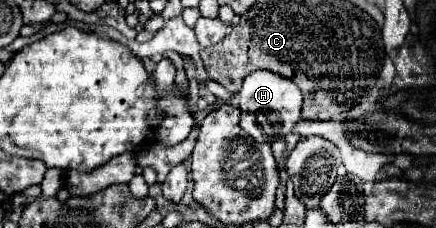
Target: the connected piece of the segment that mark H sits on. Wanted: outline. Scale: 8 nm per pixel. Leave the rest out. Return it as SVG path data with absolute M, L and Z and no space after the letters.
M254 71L244 79L244 85L242 85L242 91L238 93L236 103L242 111L240 127L256 141L274 143L276 139L286 137L296 125L296 121L300 119L302 93L294 81L282 75L276 75L270 71Z

